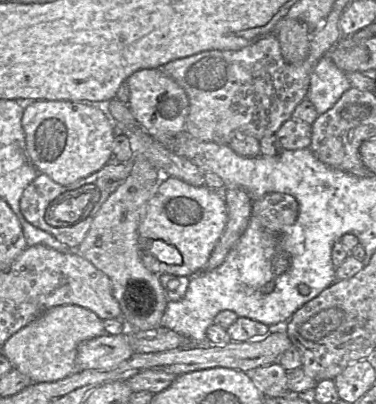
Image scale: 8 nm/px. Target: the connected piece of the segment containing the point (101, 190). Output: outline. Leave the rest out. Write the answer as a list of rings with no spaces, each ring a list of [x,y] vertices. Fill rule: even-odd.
[[[110,161],[97,172],[69,185],[61,185],[46,174],[39,173],[25,188],[20,199],[20,210],[29,223],[50,233],[71,250],[76,250],[103,203],[129,177],[131,170],[132,161]]]

